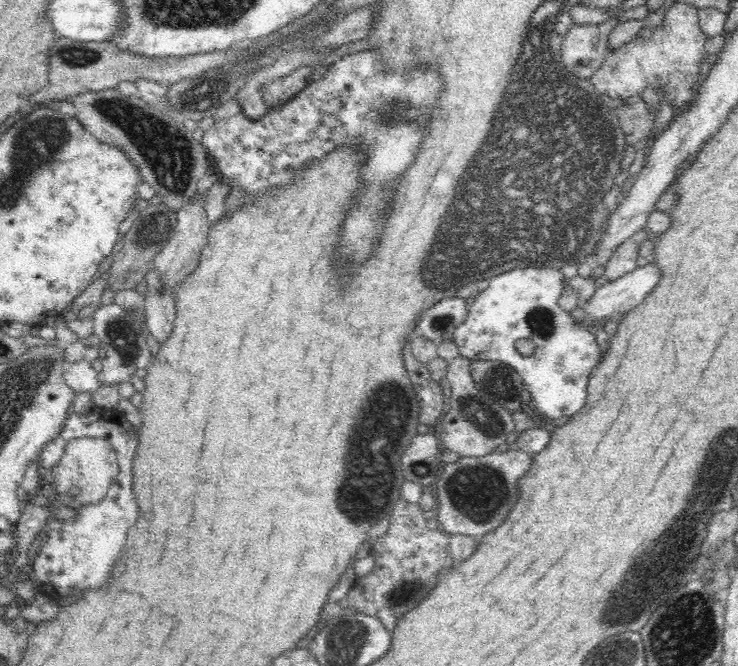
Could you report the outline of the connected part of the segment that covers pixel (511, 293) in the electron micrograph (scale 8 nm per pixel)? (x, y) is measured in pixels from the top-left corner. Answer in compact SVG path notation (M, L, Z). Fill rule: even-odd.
M554 267L515 268L489 279L489 286L480 291L474 303L468 309L466 320L454 329L450 337L458 346L459 356L475 360L492 360L510 364L523 378L523 388L531 394L532 412L541 421L544 416L559 422L580 412L586 404L587 384L592 369L601 362L602 351L598 346L594 334L588 331L589 321L586 323L574 320L570 312L560 308L558 299L566 288L566 277L561 269ZM522 338L531 338L536 343L536 349L528 357L522 356L516 350L516 342Z

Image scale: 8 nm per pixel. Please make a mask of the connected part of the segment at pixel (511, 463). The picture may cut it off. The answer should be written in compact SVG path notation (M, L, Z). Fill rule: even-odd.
M516 448L480 456L461 456L456 462L443 464L435 480L438 496L436 519L447 535L482 536L502 524L508 510L518 500L517 480L530 468L533 457Z

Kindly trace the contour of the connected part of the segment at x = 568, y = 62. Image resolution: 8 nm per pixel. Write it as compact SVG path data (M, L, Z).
M610 18L600 24L572 24L560 50L566 69L574 73L577 78L591 80L593 74L602 67L608 56L608 38L610 38L610 32L619 23L618 18Z

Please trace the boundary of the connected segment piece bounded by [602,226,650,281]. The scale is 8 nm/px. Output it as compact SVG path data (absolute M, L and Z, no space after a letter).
M647 228L638 230L632 238L628 238L626 242L622 242L616 250L614 250L610 260L605 266L605 273L602 280L613 281L620 278L626 273L632 272L636 267L636 260L638 260L638 246L648 238Z

